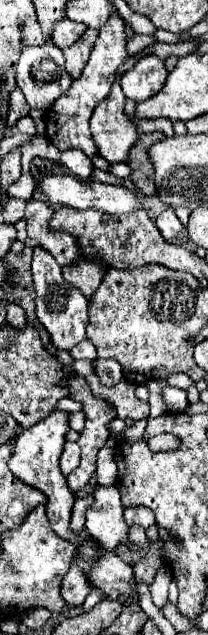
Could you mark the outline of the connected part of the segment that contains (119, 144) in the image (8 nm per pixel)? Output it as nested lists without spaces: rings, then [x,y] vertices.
[[[119,81],[113,83],[109,97],[97,103],[91,117],[91,133],[99,147],[99,155],[109,163],[125,163],[129,149],[137,143],[137,127],[123,111],[125,95]]]

